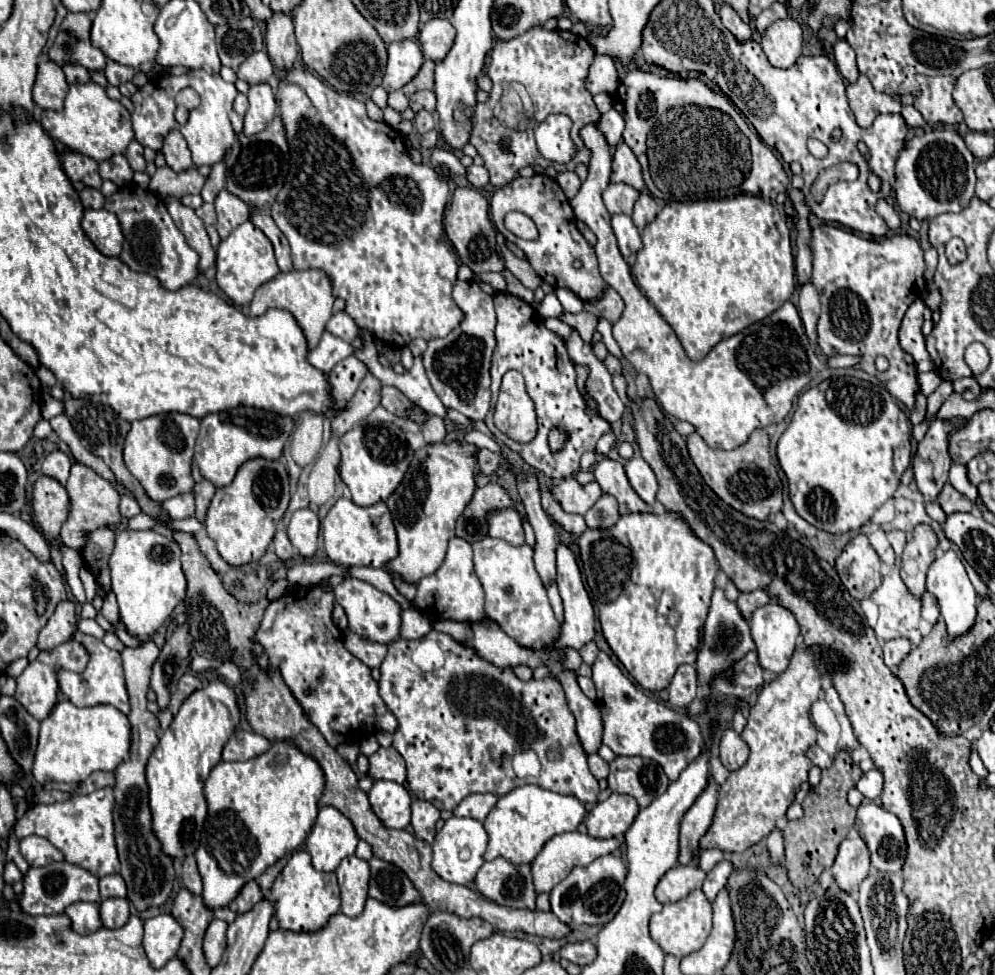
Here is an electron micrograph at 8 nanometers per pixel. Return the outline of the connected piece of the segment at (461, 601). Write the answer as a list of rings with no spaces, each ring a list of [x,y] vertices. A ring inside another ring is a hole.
[[[453,537],[449,541],[449,549],[441,567],[433,575],[419,579],[415,589],[417,589],[417,595],[413,599],[413,607],[417,607],[419,613],[423,613],[433,621],[437,621],[437,615],[439,619],[451,619],[451,621],[463,621],[463,623],[477,623],[485,619],[483,587],[473,571],[473,551],[465,539]]]

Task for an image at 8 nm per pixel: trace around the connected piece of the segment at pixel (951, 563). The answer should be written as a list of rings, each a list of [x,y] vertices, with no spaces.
[[[949,549],[931,563],[931,567],[927,571],[927,591],[931,591],[937,597],[939,607],[941,607],[941,617],[945,619],[947,631],[951,637],[963,635],[971,629],[975,615],[977,615],[977,609],[975,609],[977,607],[977,593],[975,593],[975,589],[967,577],[967,571],[955,551]]]

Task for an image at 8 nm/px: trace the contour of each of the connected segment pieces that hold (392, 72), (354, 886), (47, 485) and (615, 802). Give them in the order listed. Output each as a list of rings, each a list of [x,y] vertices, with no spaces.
[[[399,41],[399,43],[389,43],[387,45],[387,67],[383,75],[383,87],[387,93],[401,89],[407,85],[417,71],[421,69],[423,63],[423,53],[415,41]]]
[[[349,855],[335,873],[341,889],[341,911],[349,917],[361,915],[369,889],[369,863],[357,855]]]
[[[41,475],[33,489],[33,509],[35,521],[43,533],[59,539],[59,529],[69,515],[69,507],[71,503],[65,487],[59,481]]]
[[[613,793],[609,799],[597,803],[589,811],[589,815],[585,817],[585,825],[591,837],[599,837],[599,839],[623,837],[637,813],[639,813],[639,805],[631,795]]]

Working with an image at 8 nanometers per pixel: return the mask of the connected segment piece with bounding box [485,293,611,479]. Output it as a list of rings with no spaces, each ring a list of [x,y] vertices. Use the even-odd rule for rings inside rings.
[[[497,293],[495,295],[495,311],[497,311],[497,327],[495,327],[495,337],[497,337],[497,349],[493,353],[493,365],[491,365],[491,393],[493,399],[491,403],[495,405],[497,395],[499,395],[499,385],[501,379],[507,371],[515,369],[523,375],[527,395],[531,395],[531,401],[535,403],[535,415],[537,415],[537,435],[531,443],[517,443],[505,433],[501,433],[495,423],[493,423],[493,409],[487,413],[485,423],[489,431],[509,445],[513,451],[517,451],[533,469],[543,471],[547,477],[553,479],[565,479],[571,477],[579,471],[579,457],[585,451],[595,451],[597,439],[609,431],[609,423],[597,415],[597,413],[587,413],[587,403],[581,397],[577,385],[575,385],[575,365],[569,359],[565,341],[551,333],[543,317],[523,299],[509,295],[509,293]],[[553,427],[561,427],[569,433],[567,445],[559,453],[551,453],[547,445],[547,435]]]

